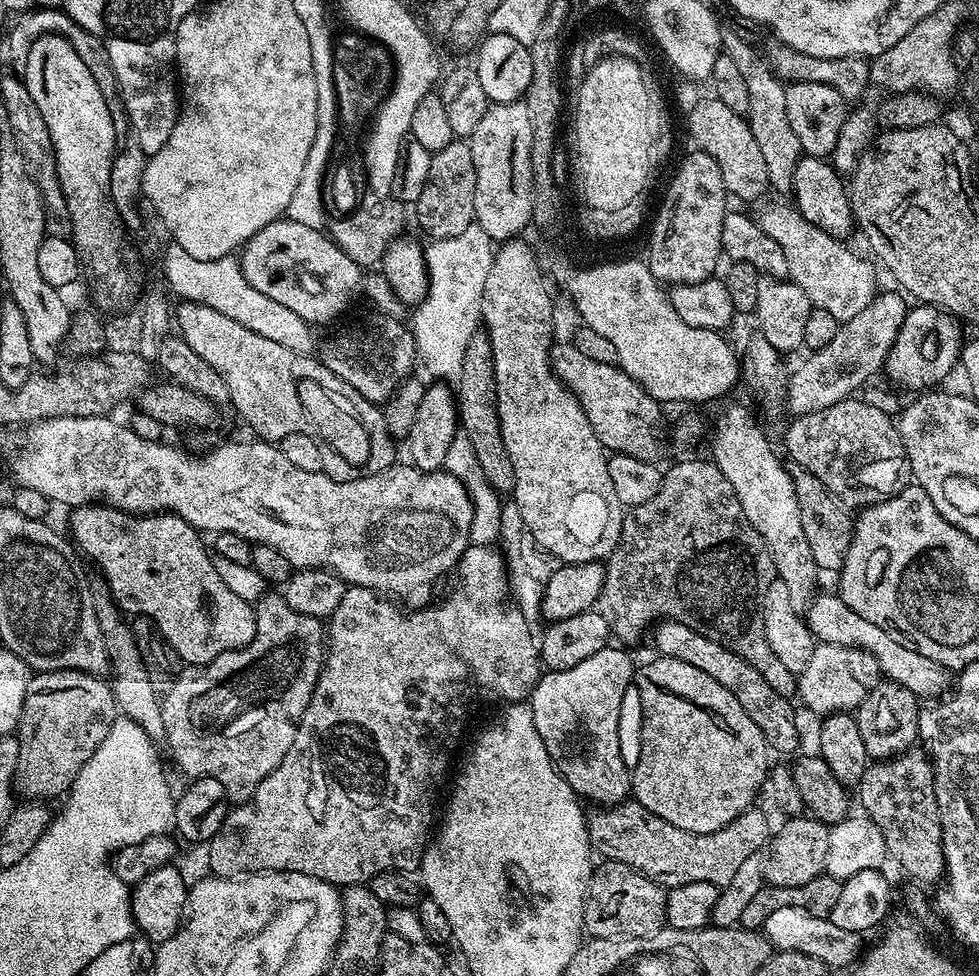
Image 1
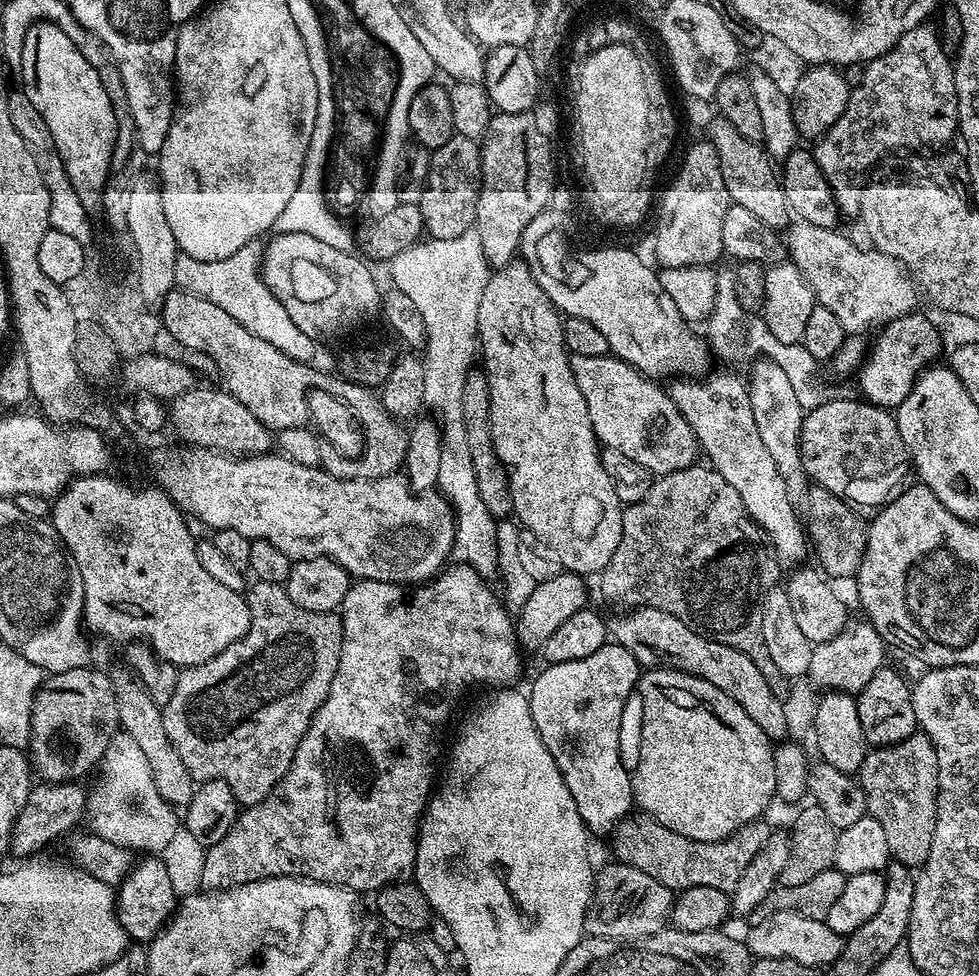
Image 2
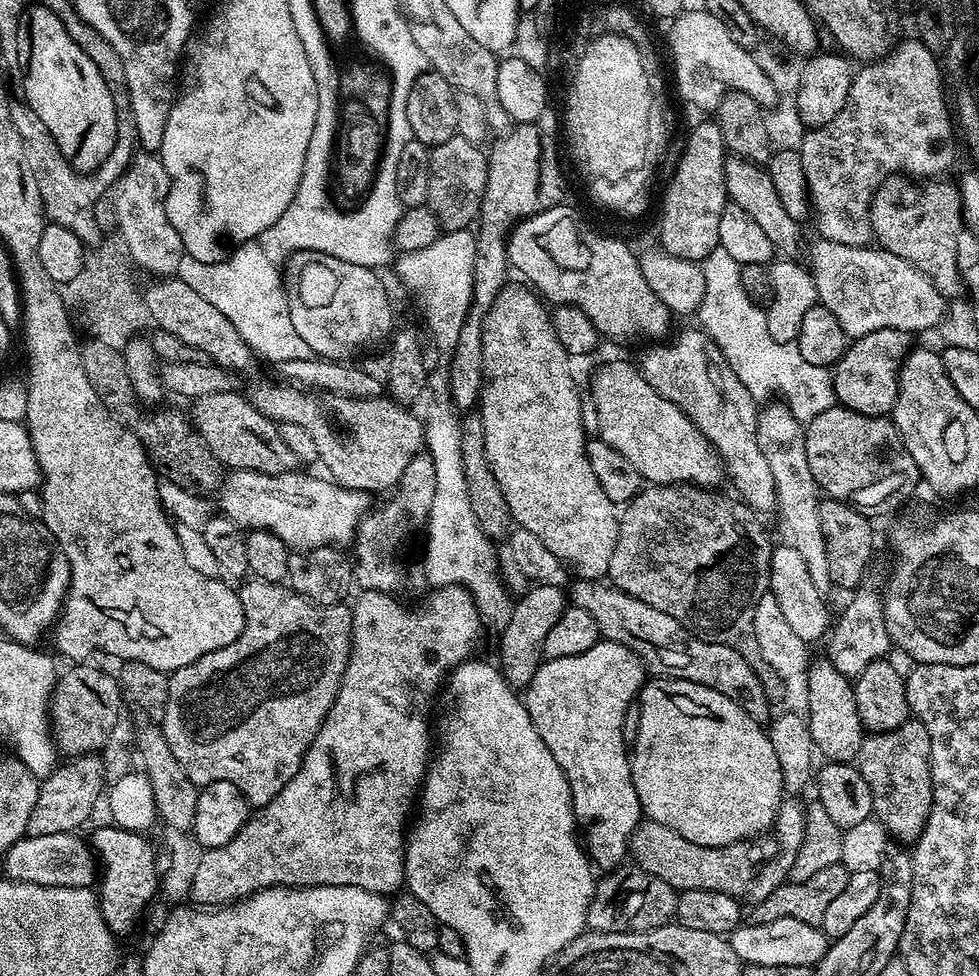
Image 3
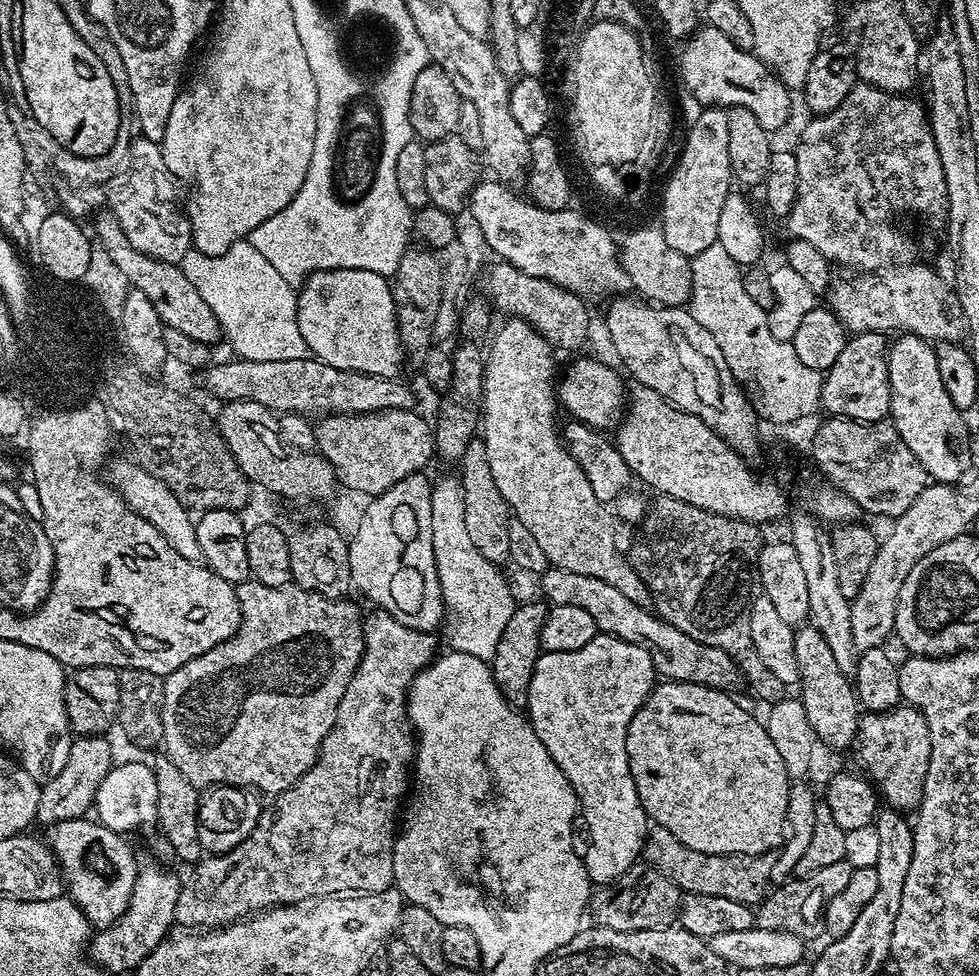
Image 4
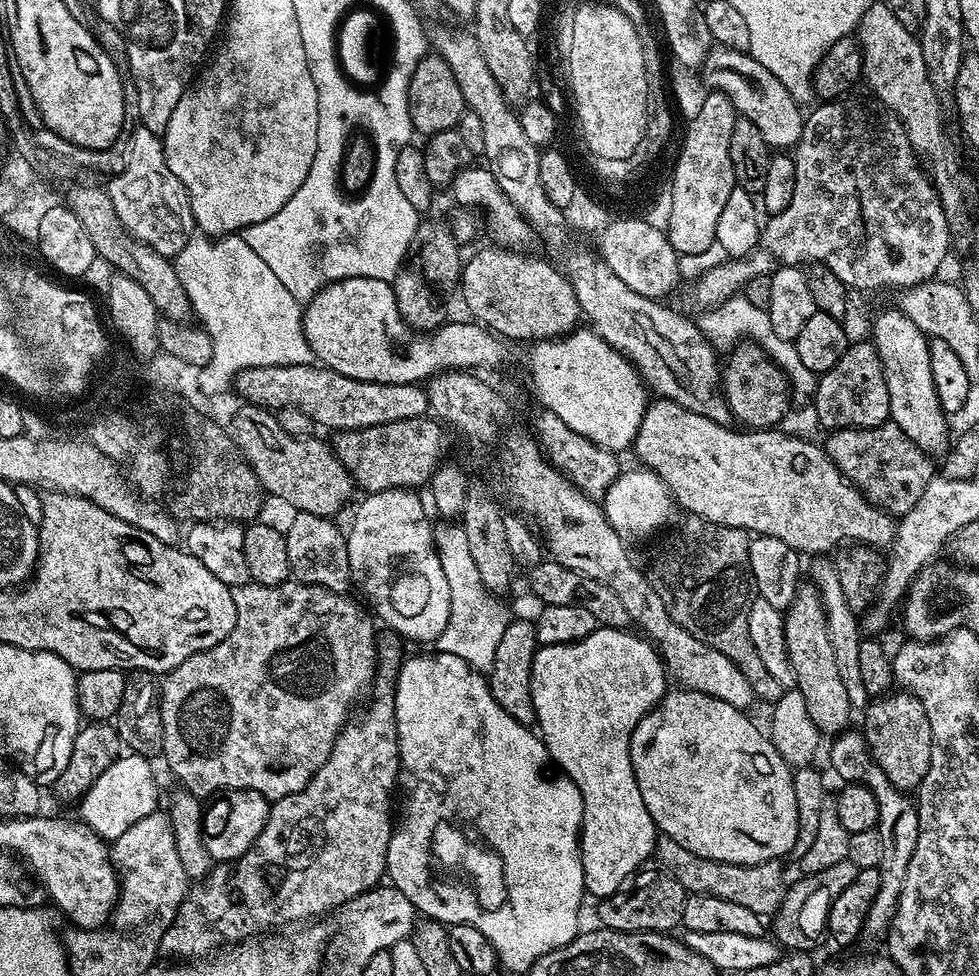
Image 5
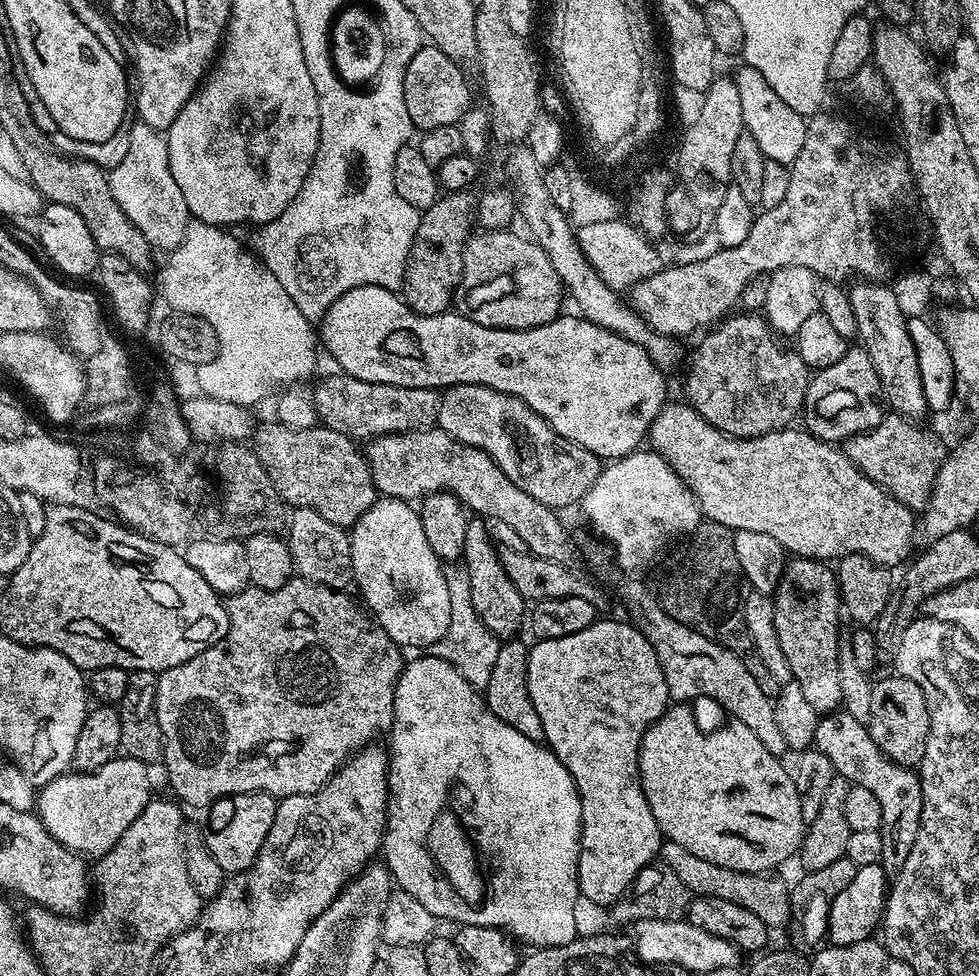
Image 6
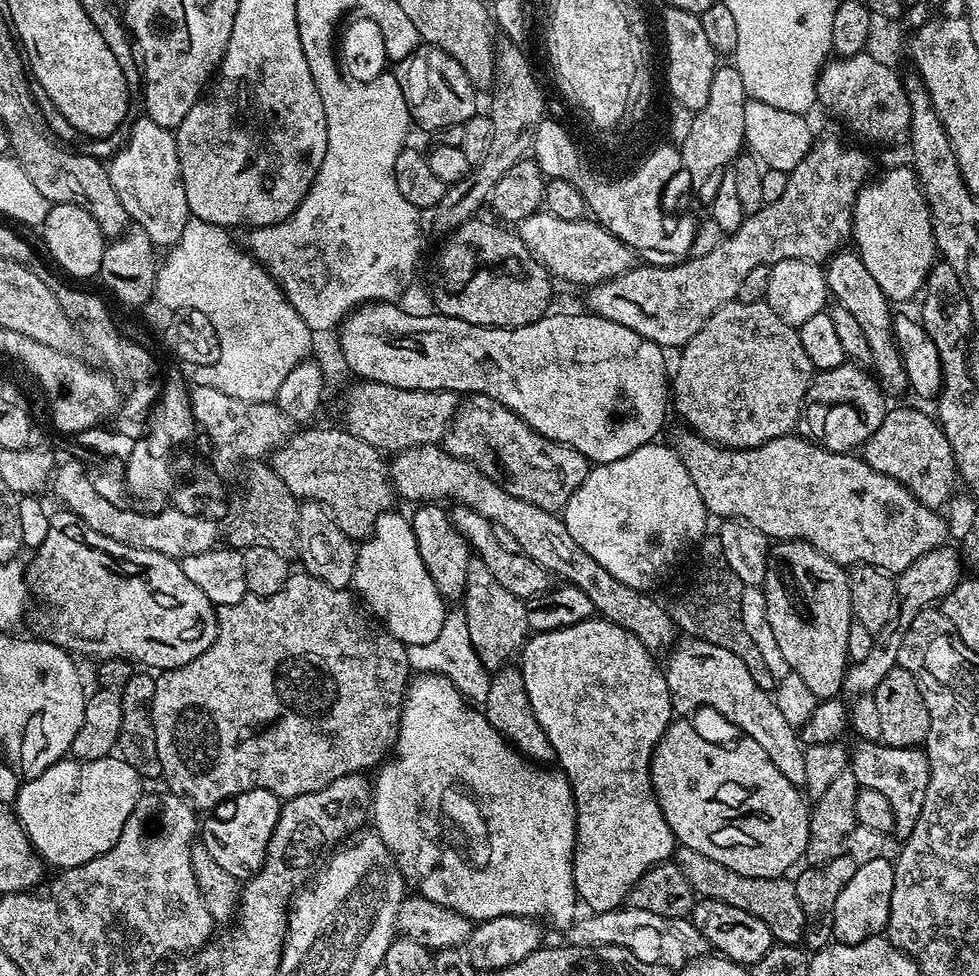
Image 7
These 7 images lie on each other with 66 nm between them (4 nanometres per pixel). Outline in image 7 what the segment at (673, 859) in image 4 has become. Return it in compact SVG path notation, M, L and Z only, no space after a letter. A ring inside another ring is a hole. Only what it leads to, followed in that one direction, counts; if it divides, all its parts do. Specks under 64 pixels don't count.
M677 847L674 863L682 874L686 874L686 882L690 882L692 891L697 897L706 900L726 902L730 906L738 906L738 910L746 910L746 914L754 914L754 918L762 918L766 926L770 926L773 941L781 944L799 945L806 931L806 917L802 910L802 902L798 902L795 883L784 876L774 878L750 878L746 874L738 874L722 862L714 862L714 858L706 858L706 854L698 854L698 850Z

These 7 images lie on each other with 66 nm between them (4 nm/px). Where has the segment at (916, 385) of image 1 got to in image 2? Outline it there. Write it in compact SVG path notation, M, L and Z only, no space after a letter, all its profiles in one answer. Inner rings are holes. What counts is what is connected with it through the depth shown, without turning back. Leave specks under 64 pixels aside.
M915 312L888 321L879 329L880 333L877 334L876 341L873 344L871 341L864 363L858 369L859 395L869 404L895 410L904 401L906 394L910 394L920 373L937 363L936 355L940 352L940 332L926 317L920 315Z

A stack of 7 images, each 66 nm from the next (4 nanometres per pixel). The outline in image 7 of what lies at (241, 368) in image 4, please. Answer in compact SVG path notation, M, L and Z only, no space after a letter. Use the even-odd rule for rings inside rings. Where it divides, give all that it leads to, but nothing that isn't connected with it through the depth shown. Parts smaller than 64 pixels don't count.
M370 380L356 382L349 390L342 424L350 434L354 434L354 438L362 438L362 442L380 449L381 453L397 454L423 444L439 445L448 433L448 425L457 415L457 393L402 390L398 386L386 386Z

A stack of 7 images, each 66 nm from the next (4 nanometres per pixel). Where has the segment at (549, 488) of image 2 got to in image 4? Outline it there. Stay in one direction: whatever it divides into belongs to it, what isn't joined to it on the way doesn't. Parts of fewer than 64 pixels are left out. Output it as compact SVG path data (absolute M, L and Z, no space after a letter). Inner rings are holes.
M517 318L504 321L506 322L500 329L495 329L486 352L484 398L478 428L486 446L486 462L490 462L490 474L494 474L494 482L498 485L502 498L506 498L509 513L526 526L529 534L546 554L551 567L570 570L574 574L590 574L590 578L610 582L619 592L626 594L630 602L648 608L652 604L650 590L645 588L642 578L638 578L627 559L623 555L616 556L618 520L613 509L611 512L608 509L611 507L596 497L594 486L590 486L590 482L586 482L586 474L582 474L582 466L578 466L576 459L568 452L561 425L556 425L558 396L554 385L558 380L558 372L556 376L556 360L552 357L554 348L527 321Z

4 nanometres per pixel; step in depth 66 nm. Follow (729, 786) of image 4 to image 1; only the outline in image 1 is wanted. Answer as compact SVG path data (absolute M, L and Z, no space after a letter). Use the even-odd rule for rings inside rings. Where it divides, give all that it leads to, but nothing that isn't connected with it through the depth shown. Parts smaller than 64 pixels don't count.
M657 655L655 659L649 664L642 665L641 668L639 665L634 676L634 692L635 695L636 692L640 695L640 753L636 756L636 764L634 760L630 768L632 774L631 795L643 808L650 810L650 814L670 822L670 826L678 826L678 830L686 830L690 834L710 834L714 830L722 830L722 826L734 822L734 818L738 818L757 803L756 795L759 794L760 787L762 789L765 787L770 771L768 743L762 730L758 730L758 726L754 726L750 714L746 714L746 710L742 710L738 698L734 698L734 694L730 694L730 690L726 690L726 686L722 686L722 682L714 682L714 678L710 678L710 674L690 666L690 662L682 662L678 658L661 655Z

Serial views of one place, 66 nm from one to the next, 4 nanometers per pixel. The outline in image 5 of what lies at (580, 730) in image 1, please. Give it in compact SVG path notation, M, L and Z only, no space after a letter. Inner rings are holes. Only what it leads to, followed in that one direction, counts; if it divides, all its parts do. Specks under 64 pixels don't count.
M597 626L594 634L582 638L578 642L545 644L537 647L534 666L532 667L532 697L534 698L538 735L543 740L544 745L548 747L548 755L554 761L555 767L565 776L569 776L582 794L584 823L580 830L580 861L584 871L584 890L589 897L603 898L614 894L614 890L618 890L618 886L622 886L649 863L650 857L656 851L656 841L658 839L656 823L650 818L650 810L646 810L646 802L642 802L642 793L638 791L638 782L634 778L634 766L630 762L630 738L634 726L638 726L638 722L642 722L644 715L664 697L666 691L664 680L666 681L666 669L659 651L643 635L632 630Z

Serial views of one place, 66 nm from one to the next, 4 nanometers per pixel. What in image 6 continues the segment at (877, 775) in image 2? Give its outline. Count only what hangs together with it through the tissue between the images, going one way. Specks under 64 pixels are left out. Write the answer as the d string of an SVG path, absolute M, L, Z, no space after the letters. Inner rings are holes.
M889 674L885 680L876 680L872 685L872 703L870 709L868 733L878 742L878 750L882 750L894 762L909 766L919 765L926 754L926 742L930 734L930 714L926 706L926 694L922 694L922 686L910 682L910 678Z

